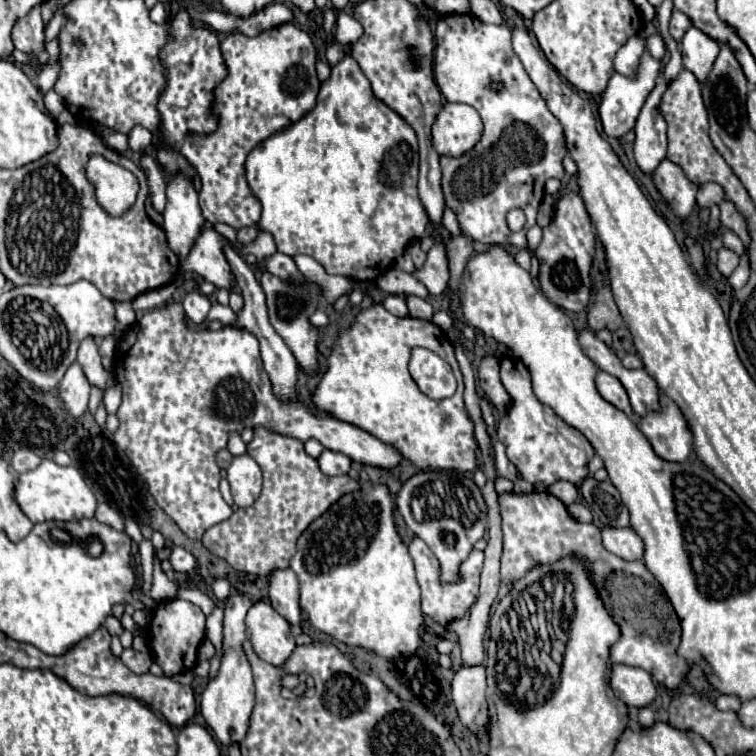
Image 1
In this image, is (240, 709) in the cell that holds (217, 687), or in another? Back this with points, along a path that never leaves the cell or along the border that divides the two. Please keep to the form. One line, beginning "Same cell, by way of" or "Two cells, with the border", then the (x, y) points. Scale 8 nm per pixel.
Same cell, by way of (226, 689)

